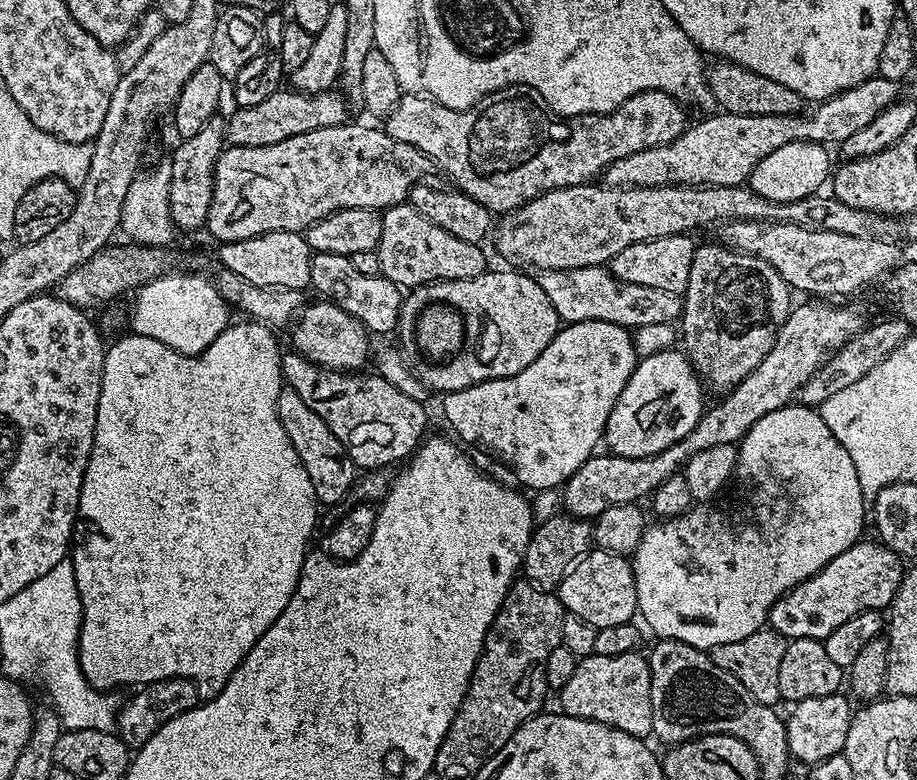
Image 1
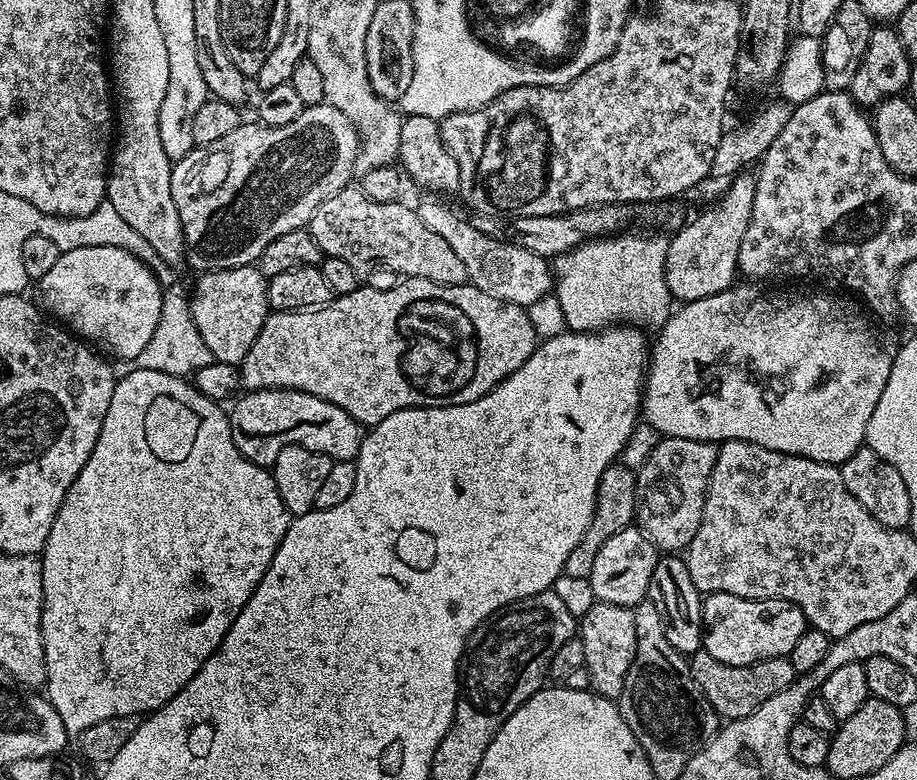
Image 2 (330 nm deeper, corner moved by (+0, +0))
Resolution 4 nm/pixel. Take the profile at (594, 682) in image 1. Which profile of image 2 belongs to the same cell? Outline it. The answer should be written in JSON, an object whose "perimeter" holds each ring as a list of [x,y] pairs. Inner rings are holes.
{"perimeter":[[[599,602],[593,603],[582,617],[578,638],[586,650],[584,666],[589,670],[592,688],[599,695],[616,698],[624,691],[624,685],[628,682],[628,672],[632,669],[636,657],[635,618],[636,613],[632,608]]]}

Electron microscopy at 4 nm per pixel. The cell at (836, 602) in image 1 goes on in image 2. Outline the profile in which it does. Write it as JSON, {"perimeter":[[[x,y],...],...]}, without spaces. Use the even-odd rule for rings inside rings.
{"perimeter":[[[714,592],[703,597],[702,607],[703,651],[718,658],[718,662],[726,662],[726,666],[746,666],[779,656],[791,657],[798,638],[810,627],[803,610],[785,600],[751,600]]]}

